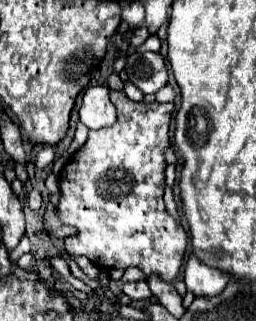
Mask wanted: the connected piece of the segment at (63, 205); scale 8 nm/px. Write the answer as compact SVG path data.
M111 91L111 103L117 107L117 123L97 131L89 131L87 143L67 161L59 173L61 201L57 215L63 225L77 229L75 235L65 239L69 255L85 255L97 267L139 267L147 277L159 273L165 281L173 281L183 265L189 237L185 229L167 213L163 205L165 187L165 159L163 149L169 145L169 123L173 103L135 103L123 91Z

